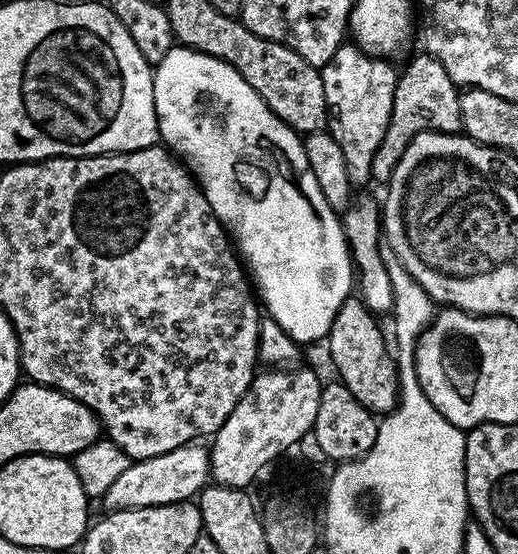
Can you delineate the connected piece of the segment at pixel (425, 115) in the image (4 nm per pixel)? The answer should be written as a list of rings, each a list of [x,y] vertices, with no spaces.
[[[429,53],[421,54],[406,68],[401,68],[388,121],[388,133],[384,133],[384,141],[380,141],[376,157],[372,157],[372,176],[375,180],[379,179],[382,185],[389,183],[392,169],[396,169],[396,161],[400,161],[404,149],[417,135],[425,131],[442,131],[445,135],[462,131],[459,88],[452,77],[448,77],[440,61],[436,61]]]

